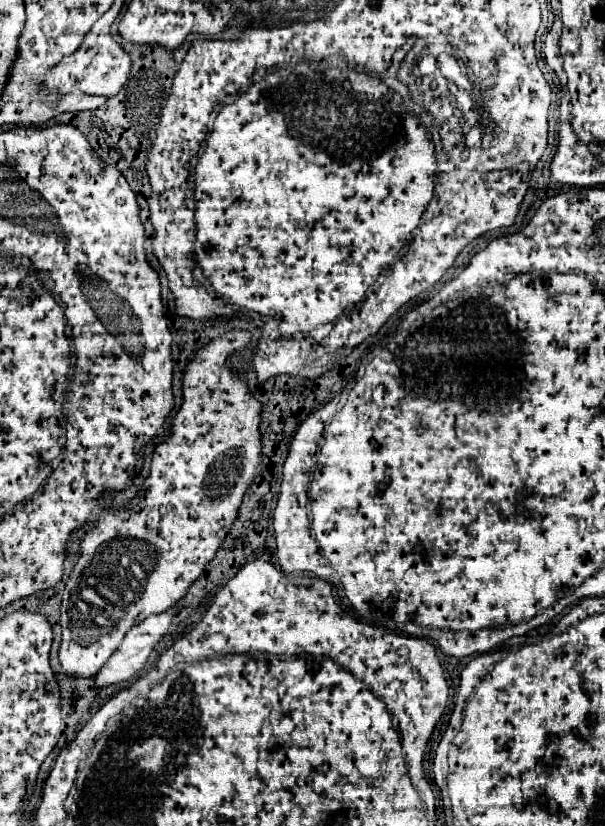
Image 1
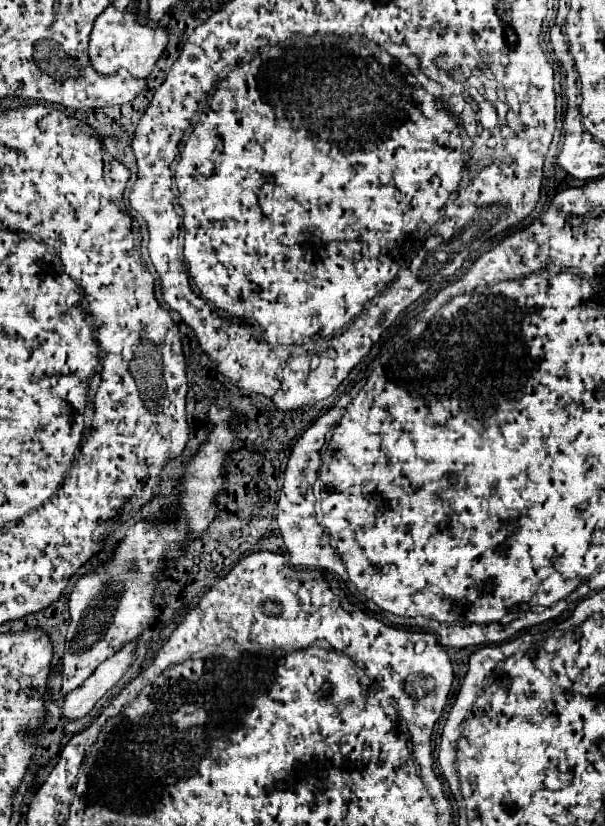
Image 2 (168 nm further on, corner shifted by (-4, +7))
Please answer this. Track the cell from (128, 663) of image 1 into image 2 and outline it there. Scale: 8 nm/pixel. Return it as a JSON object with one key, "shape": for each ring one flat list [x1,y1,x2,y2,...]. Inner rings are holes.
{"shape":[[135,640,125,644,121,652,117,652,107,662,99,664,99,668,69,696,65,696,65,702,61,706,61,718,63,720,79,720,91,712,91,708,101,700,101,696,111,690,119,678,125,674,125,670,133,664,135,658]]}

